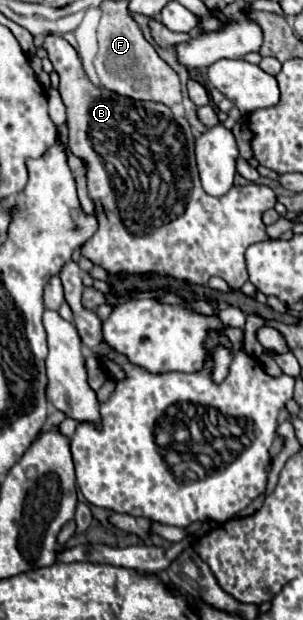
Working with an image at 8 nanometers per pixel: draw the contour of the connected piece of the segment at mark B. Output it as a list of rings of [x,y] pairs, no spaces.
[[[46,36],[44,40],[44,48],[48,52],[48,58],[50,62],[54,64],[54,70],[60,74],[60,94],[62,94],[62,100],[68,108],[68,136],[70,136],[70,148],[72,152],[82,158],[86,164],[88,164],[88,194],[96,206],[96,218],[98,218],[98,232],[84,244],[82,248],[82,256],[90,258],[94,264],[106,268],[110,274],[116,274],[116,272],[136,272],[136,274],[142,274],[142,272],[158,272],[158,274],[166,274],[166,276],[174,276],[178,280],[186,280],[186,282],[192,282],[192,284],[206,284],[210,276],[220,276],[222,280],[228,282],[228,286],[232,290],[240,290],[244,286],[244,282],[248,280],[248,272],[246,272],[246,264],[244,264],[244,252],[250,244],[256,244],[256,242],[262,242],[262,240],[268,240],[266,236],[266,226],[262,224],[262,214],[264,210],[268,208],[274,208],[276,204],[276,194],[272,192],[272,188],[268,186],[260,186],[260,184],[246,184],[246,186],[232,186],[228,194],[220,196],[220,198],[214,198],[210,194],[204,192],[202,184],[200,184],[200,176],[198,176],[198,168],[196,168],[196,162],[194,162],[194,136],[192,136],[192,130],[190,130],[190,124],[186,118],[176,118],[168,106],[164,104],[158,104],[158,102],[140,102],[140,100],[132,100],[132,98],[124,98],[124,96],[116,96],[112,92],[106,92],[106,90],[100,90],[96,88],[84,68],[82,68],[82,60],[78,58],[76,50],[62,38],[58,36]]]

